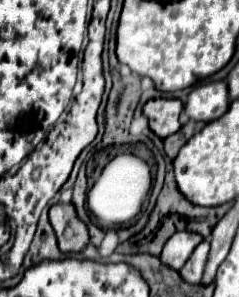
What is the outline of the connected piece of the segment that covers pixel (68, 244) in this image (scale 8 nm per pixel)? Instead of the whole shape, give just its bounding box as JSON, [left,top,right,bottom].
[48,204,88,252]

